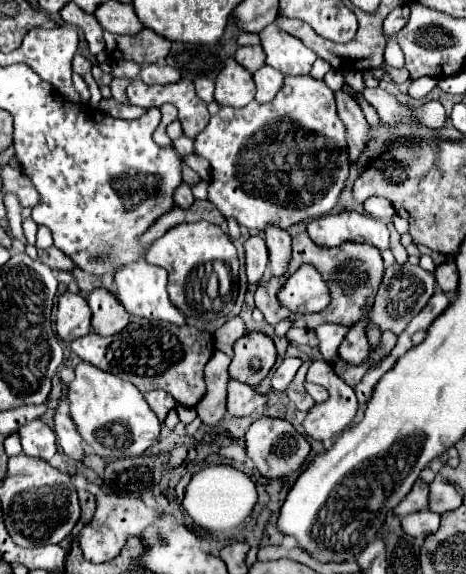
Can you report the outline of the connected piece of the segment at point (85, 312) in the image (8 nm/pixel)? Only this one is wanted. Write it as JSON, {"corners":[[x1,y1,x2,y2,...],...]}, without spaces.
{"corners":[[65,291,57,299,57,335,75,341,91,331,91,309,79,293]]}

